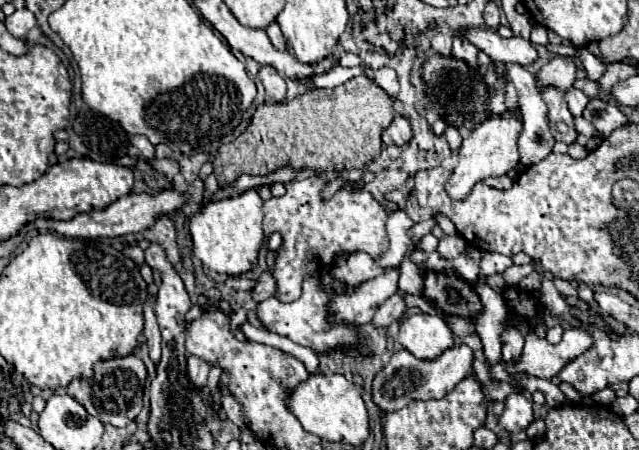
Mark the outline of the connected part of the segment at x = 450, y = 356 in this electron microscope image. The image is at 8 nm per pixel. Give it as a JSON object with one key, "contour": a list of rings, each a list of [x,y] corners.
{"contour":[[[455,345],[451,349],[447,349],[443,355],[439,355],[437,359],[431,361],[421,361],[415,359],[407,349],[397,351],[391,361],[375,375],[373,385],[371,385],[371,397],[373,403],[385,411],[397,411],[401,407],[405,407],[409,401],[413,399],[421,399],[421,401],[431,401],[431,399],[441,399],[445,393],[449,393],[461,379],[467,377],[469,369],[471,369],[471,361],[473,361],[473,351],[467,345]]]}

